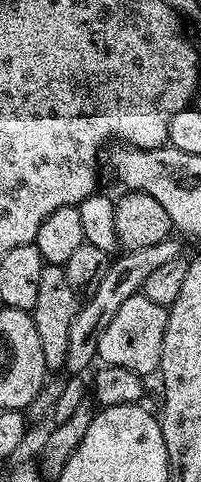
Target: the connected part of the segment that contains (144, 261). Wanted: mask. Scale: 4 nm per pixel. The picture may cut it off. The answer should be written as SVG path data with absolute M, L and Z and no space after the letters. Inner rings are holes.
M169 237L158 241L158 245L146 245L146 249L124 251L109 262L106 277L102 277L98 289L94 289L94 293L81 302L74 322L70 325L70 345L66 348L66 361L64 362L64 371L68 375L87 372L87 367L91 368L97 362L96 350L98 349L98 337L102 337L102 329L110 325L110 320L117 315L122 301L143 292L144 282L146 277L150 277L151 271L168 264L169 261L181 258L179 242L181 243L179 238Z

